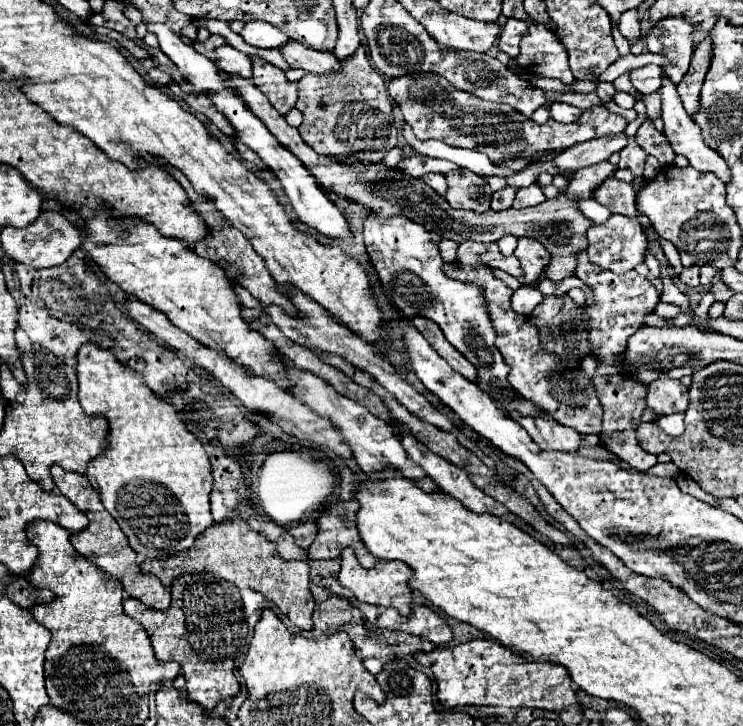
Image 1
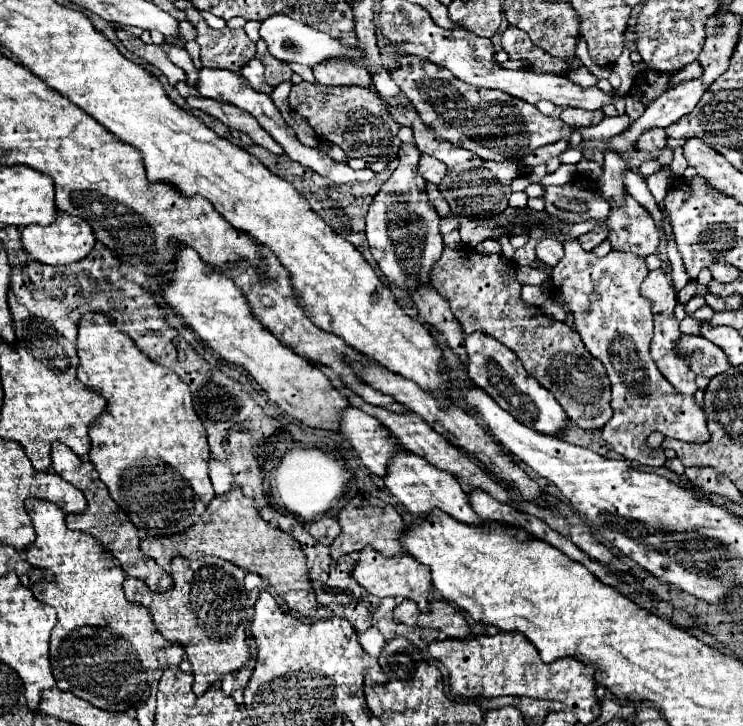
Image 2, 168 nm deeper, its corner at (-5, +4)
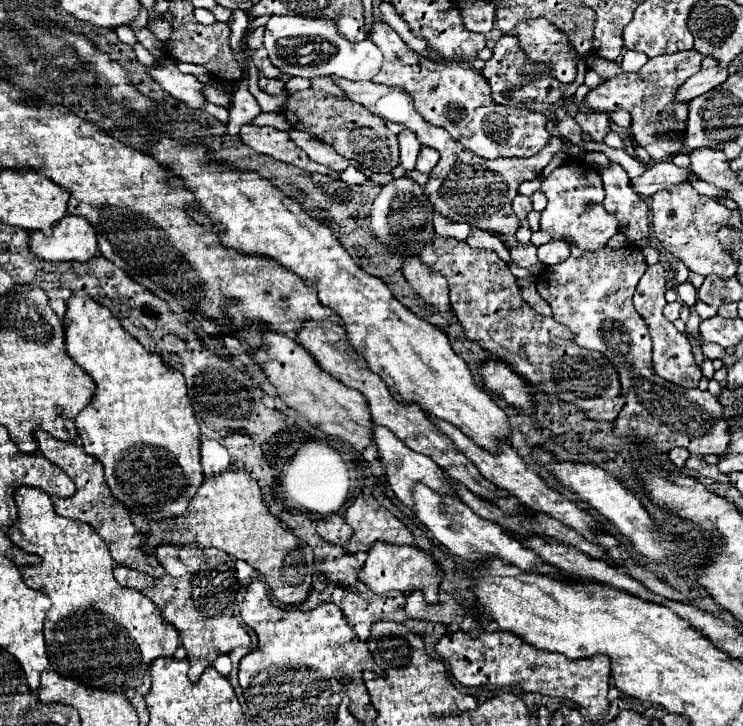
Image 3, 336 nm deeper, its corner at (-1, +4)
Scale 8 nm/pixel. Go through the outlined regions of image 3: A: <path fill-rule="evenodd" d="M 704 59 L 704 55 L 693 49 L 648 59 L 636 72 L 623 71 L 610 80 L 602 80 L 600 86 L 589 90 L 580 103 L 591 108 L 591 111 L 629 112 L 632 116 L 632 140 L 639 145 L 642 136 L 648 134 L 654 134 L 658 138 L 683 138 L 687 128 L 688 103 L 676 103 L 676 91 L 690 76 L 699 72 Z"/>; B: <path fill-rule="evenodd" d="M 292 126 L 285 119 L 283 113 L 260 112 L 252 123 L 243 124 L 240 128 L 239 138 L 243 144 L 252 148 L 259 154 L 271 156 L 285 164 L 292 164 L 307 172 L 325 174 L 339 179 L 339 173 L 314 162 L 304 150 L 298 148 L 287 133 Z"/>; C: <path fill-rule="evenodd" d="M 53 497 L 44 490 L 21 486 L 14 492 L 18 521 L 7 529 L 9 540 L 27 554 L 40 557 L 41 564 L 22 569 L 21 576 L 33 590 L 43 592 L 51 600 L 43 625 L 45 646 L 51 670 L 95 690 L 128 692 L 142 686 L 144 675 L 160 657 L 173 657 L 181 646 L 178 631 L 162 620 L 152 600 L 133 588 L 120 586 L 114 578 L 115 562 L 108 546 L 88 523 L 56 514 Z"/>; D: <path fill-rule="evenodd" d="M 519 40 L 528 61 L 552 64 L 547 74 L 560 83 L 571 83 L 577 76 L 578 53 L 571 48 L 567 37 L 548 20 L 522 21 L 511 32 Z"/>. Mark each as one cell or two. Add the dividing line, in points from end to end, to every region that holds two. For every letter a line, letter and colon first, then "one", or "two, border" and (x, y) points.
A: one
B: two, border (250, 123), (269, 125), (286, 131)
C: one
D: one

